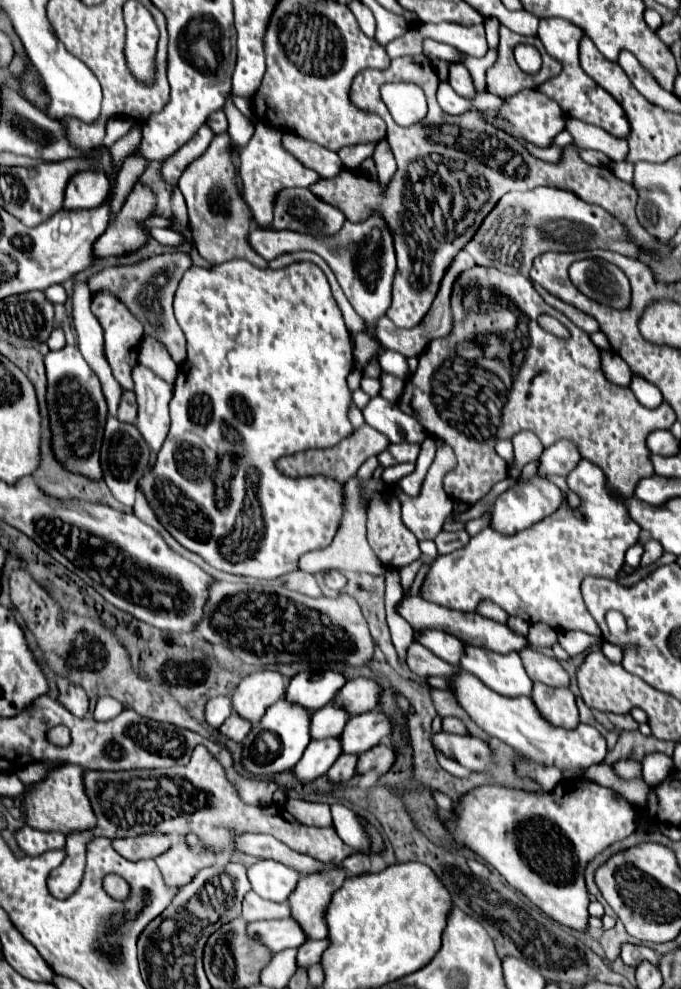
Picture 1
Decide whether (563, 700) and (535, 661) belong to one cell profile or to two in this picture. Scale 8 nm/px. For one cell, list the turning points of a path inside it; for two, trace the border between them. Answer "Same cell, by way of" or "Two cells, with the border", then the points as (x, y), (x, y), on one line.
Two cells, with the border (534, 683), (541, 682), (541, 684), (544, 684), (545, 686), (550, 686), (552, 689), (569, 689)

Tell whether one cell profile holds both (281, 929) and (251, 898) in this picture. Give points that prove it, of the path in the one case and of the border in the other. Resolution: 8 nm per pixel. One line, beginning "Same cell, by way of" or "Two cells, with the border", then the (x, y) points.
Two cells, with the border (248, 923), (258, 922), (259, 920), (283, 919), (291, 917)

